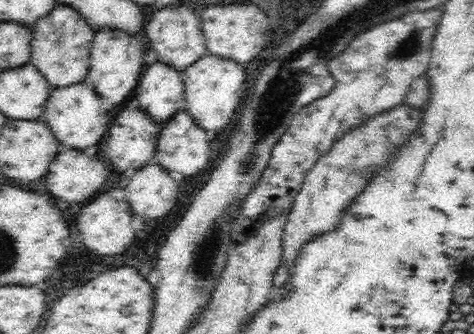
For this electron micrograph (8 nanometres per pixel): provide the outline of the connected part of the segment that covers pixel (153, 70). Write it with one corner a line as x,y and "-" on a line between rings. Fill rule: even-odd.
161,60
144,66
135,88
143,109
159,123
187,103
182,70

